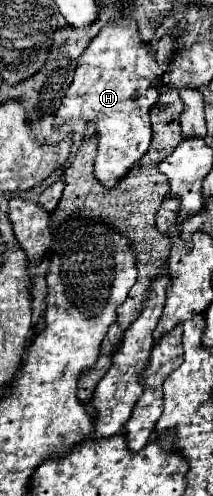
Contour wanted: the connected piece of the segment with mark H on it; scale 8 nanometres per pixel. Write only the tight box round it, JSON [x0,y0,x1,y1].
[56,16,174,188]

